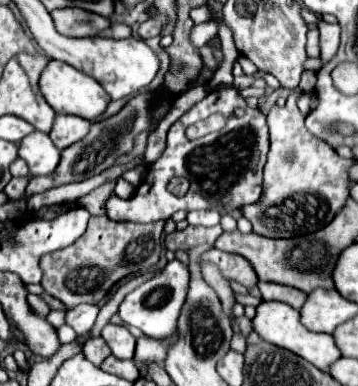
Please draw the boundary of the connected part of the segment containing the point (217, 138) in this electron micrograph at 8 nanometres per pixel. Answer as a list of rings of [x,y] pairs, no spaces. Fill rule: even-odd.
[[[224,87],[212,89],[202,101],[198,101],[188,113],[184,113],[170,129],[168,143],[160,157],[160,161],[150,163],[146,169],[146,177],[130,199],[110,197],[108,199],[108,217],[114,221],[136,221],[150,223],[158,219],[170,219],[174,211],[194,211],[194,209],[216,209],[220,213],[242,209],[248,203],[254,203],[262,195],[262,169],[268,155],[268,125],[266,117],[258,109],[248,109],[244,99],[238,95],[238,89]],[[236,107],[244,109],[244,117],[234,117],[232,111]],[[212,113],[224,113],[228,123],[222,131],[204,135],[200,139],[190,141],[186,137],[186,129],[206,119]],[[172,177],[190,179],[190,189],[184,197],[172,195],[166,185]]]

